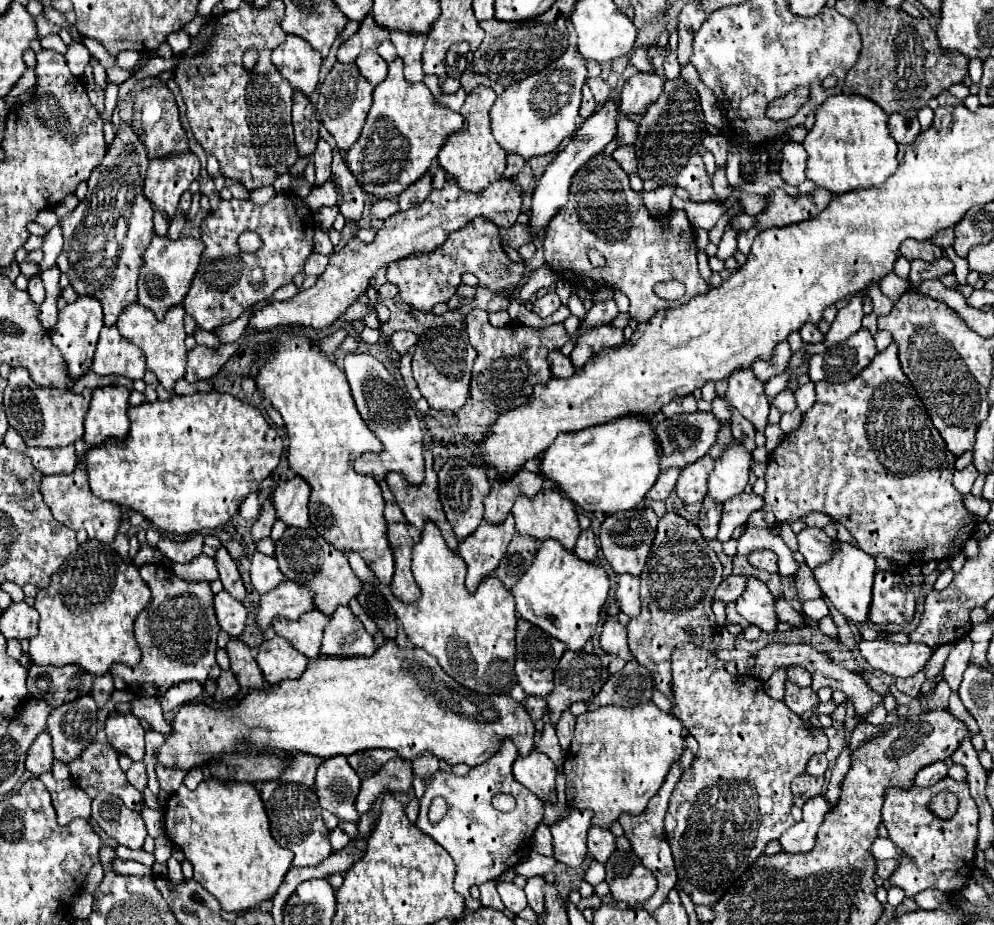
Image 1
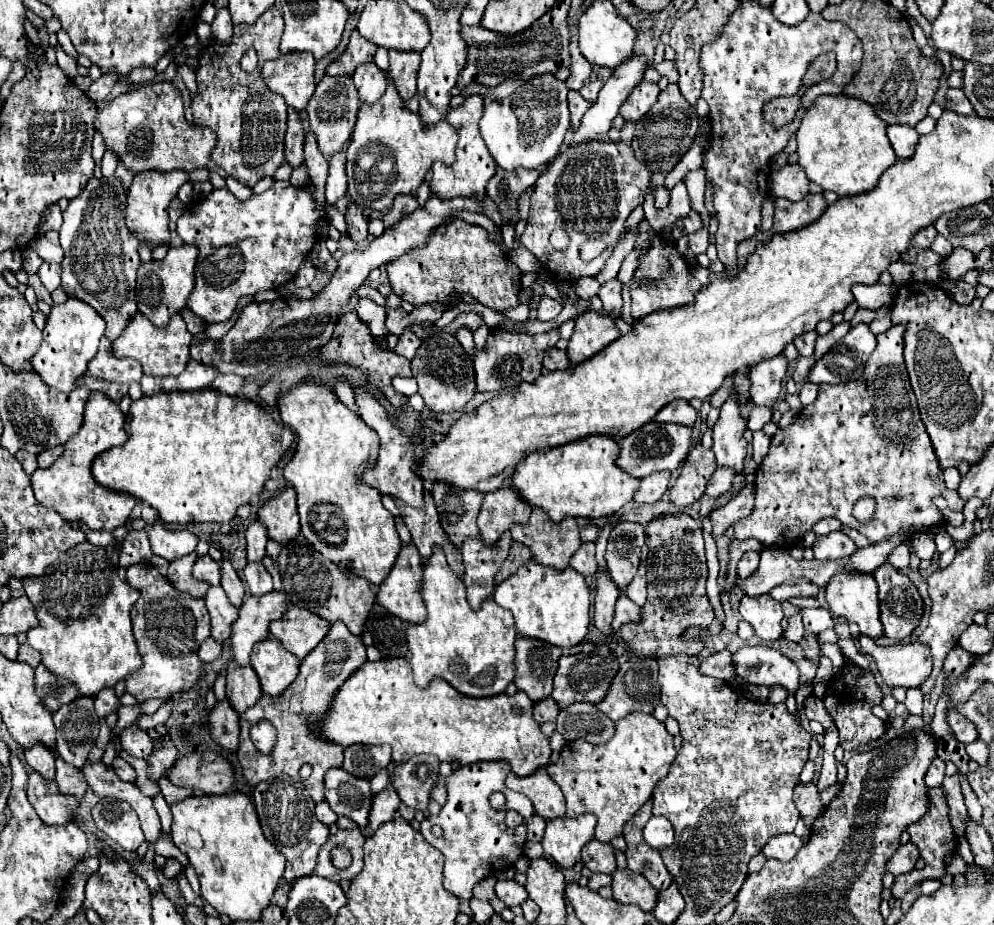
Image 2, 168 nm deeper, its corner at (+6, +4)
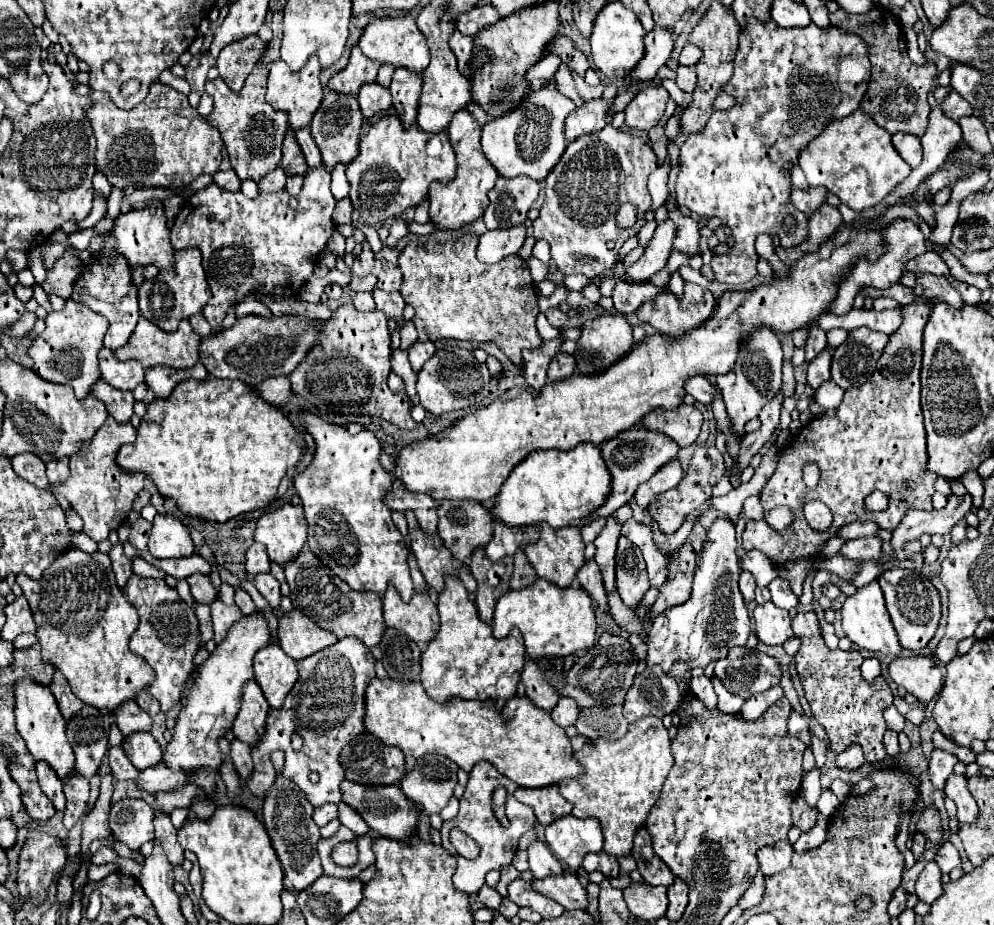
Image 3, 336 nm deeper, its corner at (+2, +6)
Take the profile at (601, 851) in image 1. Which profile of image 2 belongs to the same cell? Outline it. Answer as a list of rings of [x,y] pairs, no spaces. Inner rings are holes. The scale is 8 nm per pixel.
[[[591,840],[581,850],[581,862],[591,872],[611,874],[615,870],[615,850],[611,844],[601,844],[597,840]]]

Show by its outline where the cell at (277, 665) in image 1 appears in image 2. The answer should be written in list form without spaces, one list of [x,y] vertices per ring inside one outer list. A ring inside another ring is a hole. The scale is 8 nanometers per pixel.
[[[267,638],[253,646],[251,668],[257,672],[265,694],[281,696],[281,692],[297,678],[299,660],[281,648],[275,638]]]

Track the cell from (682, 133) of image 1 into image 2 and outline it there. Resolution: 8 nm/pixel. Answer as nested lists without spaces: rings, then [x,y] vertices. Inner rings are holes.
[[[669,84],[667,90],[659,94],[657,104],[637,122],[633,136],[635,156],[651,170],[655,176],[667,176],[673,166],[681,160],[681,156],[689,150],[699,130],[699,118],[695,108],[681,96],[677,84]]]

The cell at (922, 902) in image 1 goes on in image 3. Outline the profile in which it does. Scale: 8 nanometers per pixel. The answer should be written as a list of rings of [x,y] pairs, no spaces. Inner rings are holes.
[[[935,860],[927,862],[927,866],[923,868],[923,872],[917,878],[915,884],[915,894],[919,896],[919,900],[931,904],[933,900],[937,900],[941,896],[943,888],[941,888],[941,870],[937,866]]]

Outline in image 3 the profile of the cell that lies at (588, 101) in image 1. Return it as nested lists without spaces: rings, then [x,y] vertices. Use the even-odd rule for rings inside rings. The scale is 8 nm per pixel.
[[[587,100],[583,106],[575,108],[569,118],[565,120],[565,138],[571,142],[585,134],[595,134],[605,128],[605,112],[607,112],[607,100]]]

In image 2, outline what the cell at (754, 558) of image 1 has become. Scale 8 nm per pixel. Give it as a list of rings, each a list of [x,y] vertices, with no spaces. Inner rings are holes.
[[[747,552],[737,564],[737,580],[745,580],[751,574],[755,574],[757,566],[759,566],[759,554],[757,552]]]

